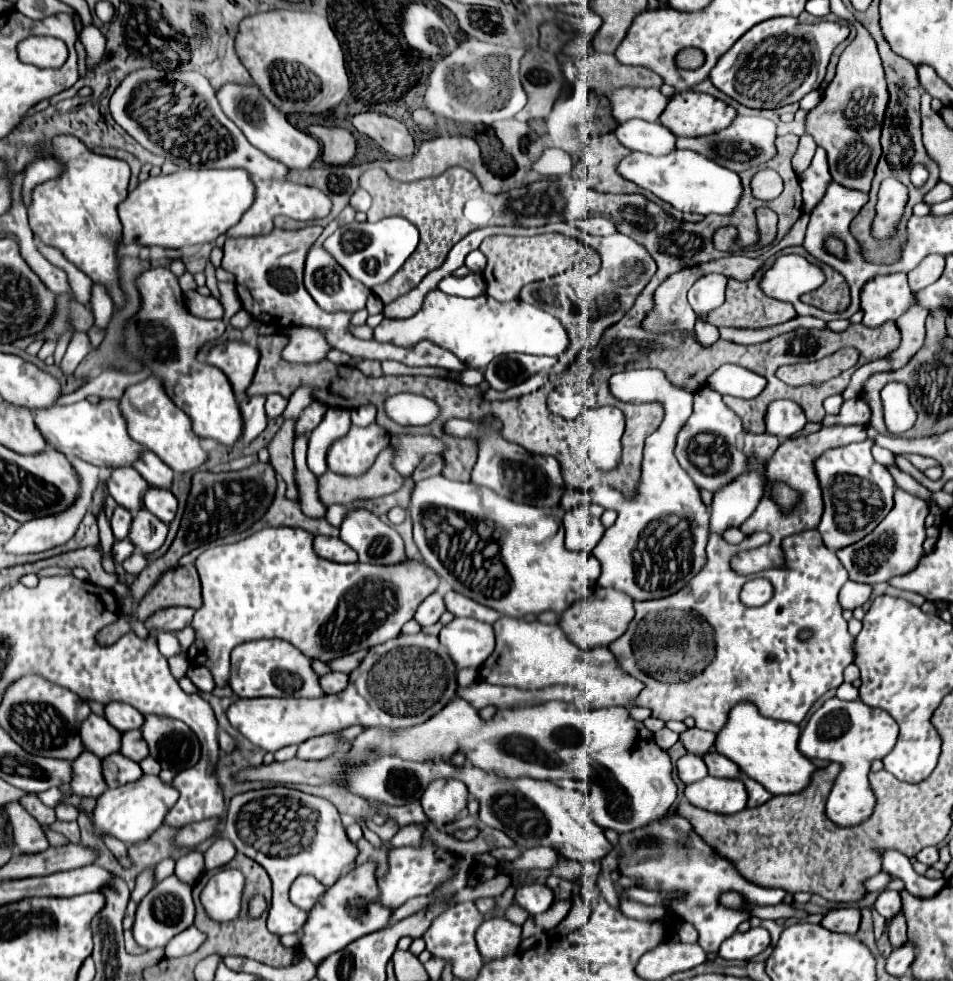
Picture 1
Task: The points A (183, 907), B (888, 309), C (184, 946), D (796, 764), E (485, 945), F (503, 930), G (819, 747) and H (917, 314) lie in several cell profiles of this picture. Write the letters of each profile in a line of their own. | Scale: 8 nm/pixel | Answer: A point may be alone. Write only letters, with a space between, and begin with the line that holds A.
A
B
C
D
E F
G
H

